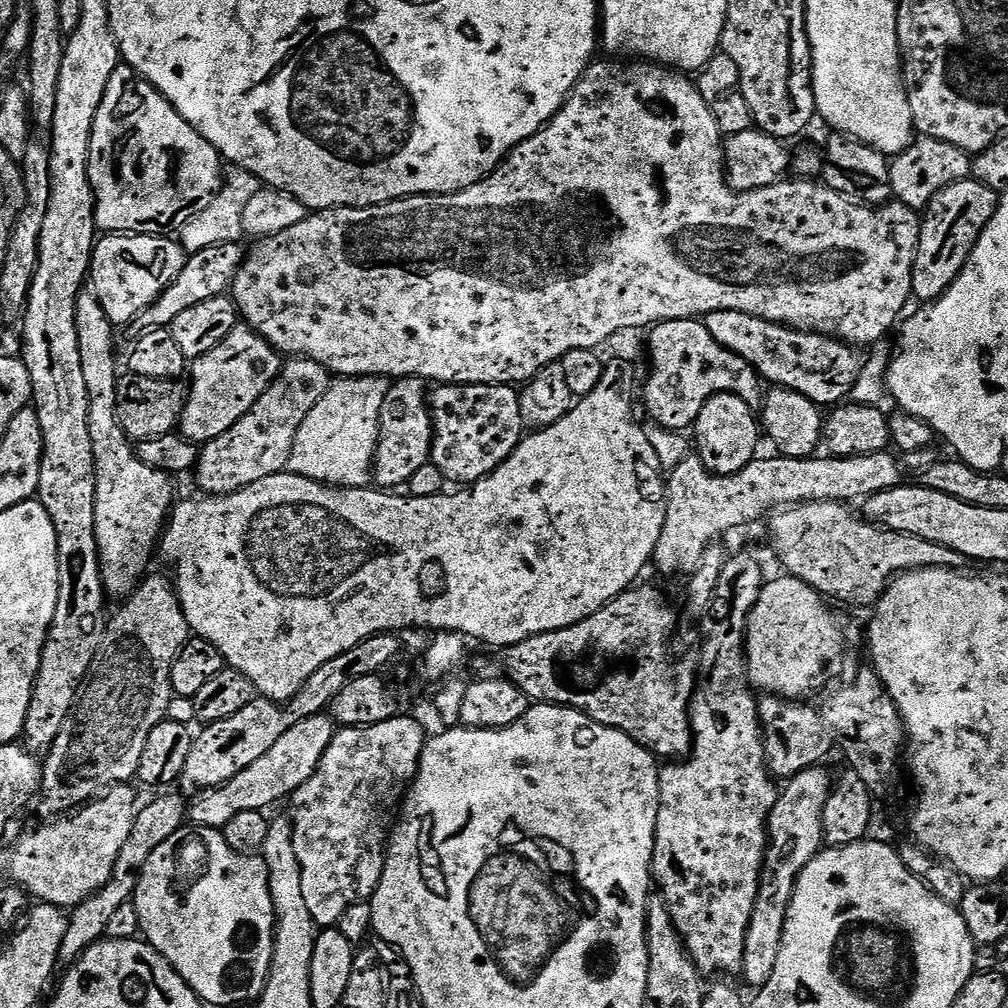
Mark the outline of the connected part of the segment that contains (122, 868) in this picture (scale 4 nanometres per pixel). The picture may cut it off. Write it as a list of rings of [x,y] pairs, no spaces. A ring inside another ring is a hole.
[[[160,796],[153,804],[148,804],[145,808],[143,805],[137,811],[134,830],[130,830],[130,834],[117,856],[117,861],[114,862],[114,868],[108,880],[96,892],[90,894],[81,904],[76,905],[67,913],[68,925],[60,946],[59,959],[61,961],[75,961],[76,957],[80,956],[89,945],[95,944],[107,933],[104,931],[107,930],[108,923],[119,914],[120,907],[127,900],[129,903],[133,899],[138,873],[150,858],[150,854],[166,838],[170,838],[170,834],[178,831],[185,820],[186,800],[180,796]]]

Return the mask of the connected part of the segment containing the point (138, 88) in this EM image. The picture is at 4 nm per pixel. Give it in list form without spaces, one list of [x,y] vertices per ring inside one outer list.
[[[127,66],[116,68],[114,74],[110,74],[110,82],[106,82],[102,104],[94,118],[88,151],[94,219],[101,233],[138,236],[167,233],[172,223],[175,225],[185,214],[203,205],[221,187],[220,164],[220,152],[214,150],[178,110],[174,110],[172,103],[150,81],[139,79],[135,70]]]

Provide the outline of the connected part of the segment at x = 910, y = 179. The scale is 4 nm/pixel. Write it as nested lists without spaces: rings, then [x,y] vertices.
[[[920,136],[905,152],[891,157],[888,173],[893,197],[907,208],[927,209],[928,204],[939,191],[943,191],[952,183],[966,180],[972,174],[973,157],[958,146],[950,146],[933,136]]]

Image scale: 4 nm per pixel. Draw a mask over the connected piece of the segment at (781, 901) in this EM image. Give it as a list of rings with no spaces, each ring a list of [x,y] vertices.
[[[817,766],[802,770],[783,785],[775,804],[768,814],[768,842],[764,853],[764,869],[760,872],[760,889],[752,916],[748,922],[748,933],[744,938],[744,962],[742,973],[753,989],[759,990],[774,974],[774,962],[778,962],[778,950],[784,933],[784,919],[788,916],[788,902],[796,879],[815,856],[822,851],[824,831],[822,830],[822,810],[826,798],[832,792],[833,777],[828,777],[827,767]]]

